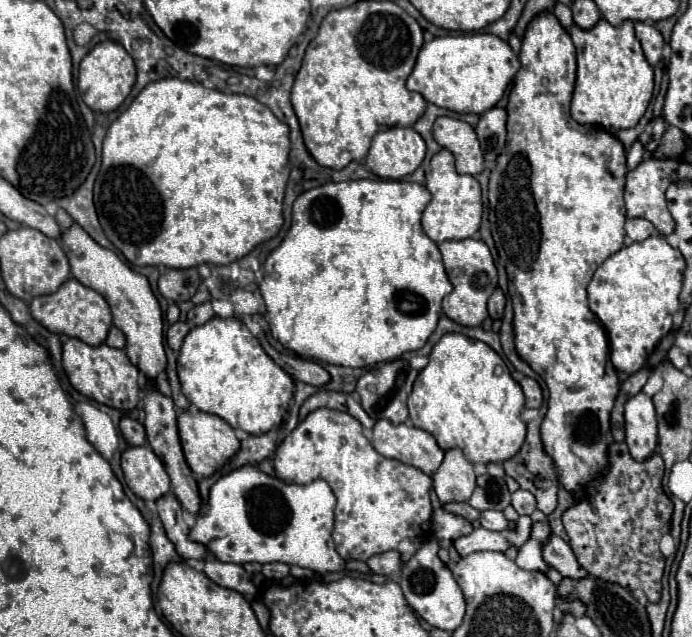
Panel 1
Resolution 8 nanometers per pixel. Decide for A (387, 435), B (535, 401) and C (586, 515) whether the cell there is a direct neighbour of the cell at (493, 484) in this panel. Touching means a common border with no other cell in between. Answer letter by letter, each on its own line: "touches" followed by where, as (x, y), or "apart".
A: apart
B: apart
C: apart

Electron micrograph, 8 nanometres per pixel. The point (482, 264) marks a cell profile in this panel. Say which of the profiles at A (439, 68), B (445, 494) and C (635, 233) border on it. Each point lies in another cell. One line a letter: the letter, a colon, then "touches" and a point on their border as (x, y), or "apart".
A: apart
B: apart
C: apart

